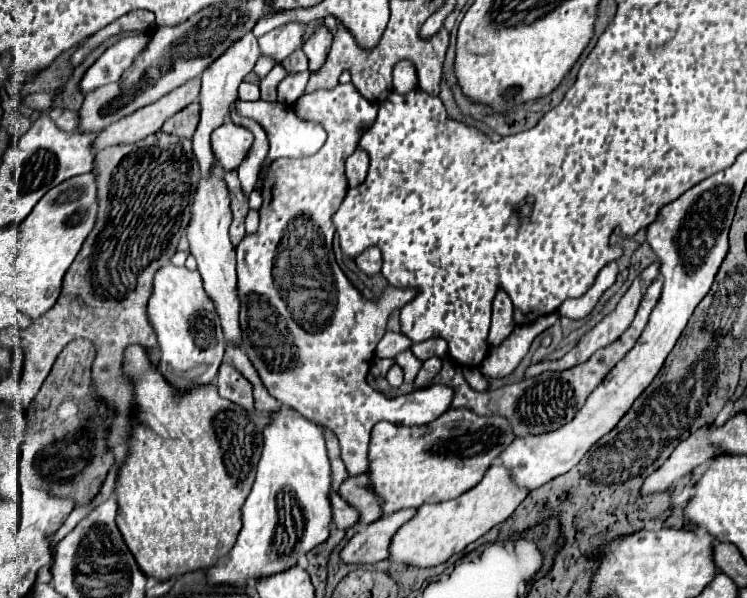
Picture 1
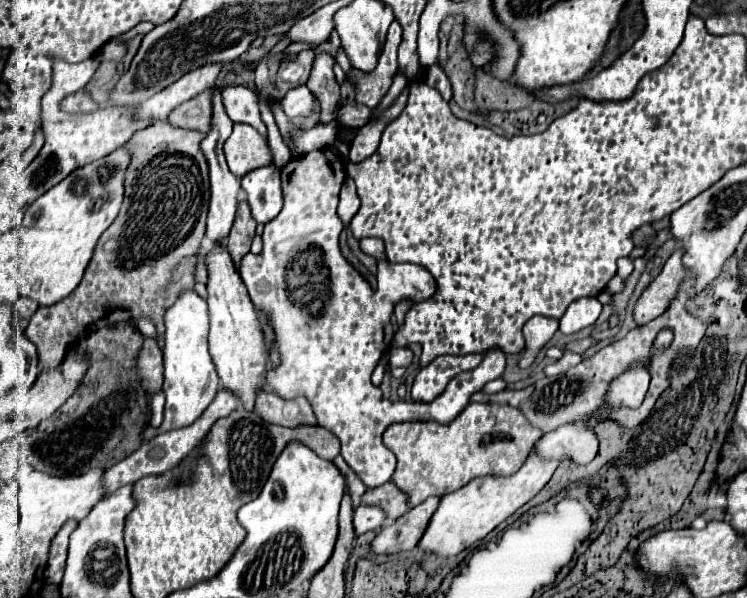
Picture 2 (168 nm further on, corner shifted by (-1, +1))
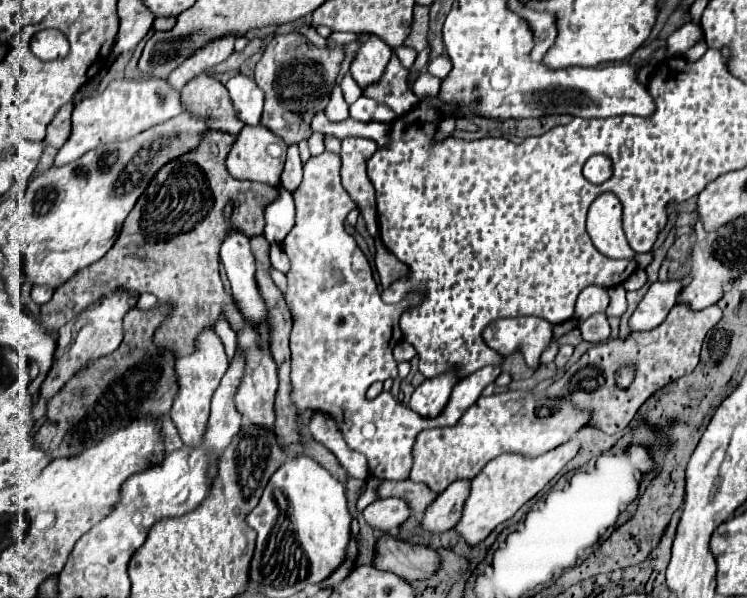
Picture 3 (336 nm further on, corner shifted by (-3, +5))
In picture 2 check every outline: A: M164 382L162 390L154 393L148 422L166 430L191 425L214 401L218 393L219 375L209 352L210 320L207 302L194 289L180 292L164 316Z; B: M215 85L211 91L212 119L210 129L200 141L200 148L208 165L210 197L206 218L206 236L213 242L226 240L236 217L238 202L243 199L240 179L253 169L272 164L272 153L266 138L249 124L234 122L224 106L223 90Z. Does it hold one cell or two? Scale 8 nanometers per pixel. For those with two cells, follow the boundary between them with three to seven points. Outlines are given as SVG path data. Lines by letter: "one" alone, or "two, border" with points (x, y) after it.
A: two, border (162, 389), (165, 401), (163, 405), (164, 417), (161, 426)
B: two, border (234, 122), (230, 134), (225, 139), (221, 148), (227, 168), (239, 179)

